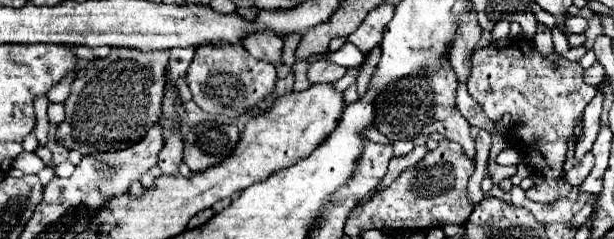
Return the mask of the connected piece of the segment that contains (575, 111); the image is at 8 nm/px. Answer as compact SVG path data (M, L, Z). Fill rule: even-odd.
M525 37L509 39L505 47L489 45L473 51L471 63L471 79L467 81L471 97L481 103L491 121L499 121L503 113L511 113L509 145L519 149L523 161L543 177L543 183L525 191L527 199L553 207L555 201L569 197L571 185L565 181L563 171L567 155L565 143L573 133L575 119L583 115L583 109L597 93L597 89L583 81L583 67L557 53L542 56L533 41ZM553 61L559 63L559 69L551 67Z

